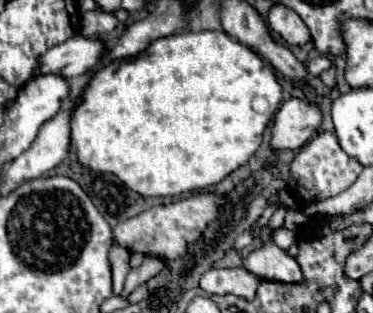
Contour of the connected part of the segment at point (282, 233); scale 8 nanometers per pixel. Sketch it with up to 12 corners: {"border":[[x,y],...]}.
{"border":[[279,228],[273,242],[279,248],[289,248],[295,244],[297,232]]}

